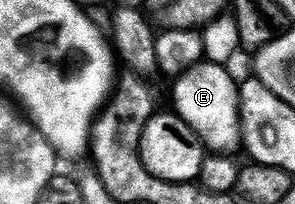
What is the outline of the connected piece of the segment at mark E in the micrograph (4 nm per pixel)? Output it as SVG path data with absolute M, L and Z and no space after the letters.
M203 62L189 68L177 77L174 88L174 104L177 115L189 124L198 139L211 153L233 154L244 144L242 114L240 111L240 88L230 77L229 67Z

